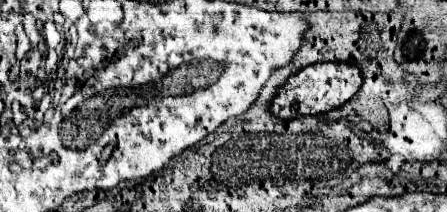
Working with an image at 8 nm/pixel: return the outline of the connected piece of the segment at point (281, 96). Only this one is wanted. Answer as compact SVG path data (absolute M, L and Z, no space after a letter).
M312 64L296 74L292 74L282 86L278 86L276 96L270 102L270 114L274 114L280 120L292 120L298 116L308 116L308 114L322 114L330 112L336 106L348 102L360 88L362 76L360 70L352 64Z

